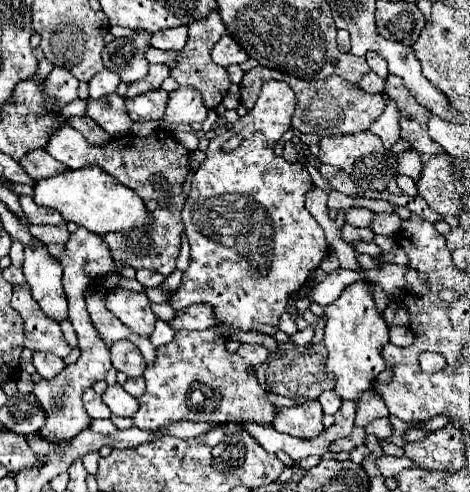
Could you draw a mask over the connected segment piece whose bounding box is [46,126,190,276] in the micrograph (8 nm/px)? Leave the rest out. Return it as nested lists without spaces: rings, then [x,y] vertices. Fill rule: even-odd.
[[[66,126],[58,134],[52,136],[50,144],[46,146],[48,154],[66,164],[68,168],[86,168],[86,166],[100,166],[104,172],[114,176],[120,184],[132,188],[146,204],[148,212],[154,216],[154,226],[144,232],[142,236],[136,232],[118,232],[118,234],[108,234],[102,236],[108,246],[112,248],[112,254],[116,262],[122,258],[122,266],[132,266],[132,268],[148,268],[154,272],[160,272],[162,276],[170,276],[176,266],[174,260],[180,252],[180,238],[182,238],[182,202],[186,194],[182,192],[182,184],[186,182],[186,176],[190,172],[190,152],[170,134],[164,130],[154,132],[152,136],[138,138],[134,134],[122,136],[122,138],[112,138],[104,146],[92,146],[76,132],[74,128]]]

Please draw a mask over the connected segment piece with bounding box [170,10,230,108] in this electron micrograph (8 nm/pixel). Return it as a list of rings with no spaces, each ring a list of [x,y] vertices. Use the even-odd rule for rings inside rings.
[[[212,10],[206,18],[192,22],[190,24],[190,38],[188,38],[188,42],[186,42],[180,58],[178,58],[178,66],[176,66],[174,72],[170,72],[170,76],[178,84],[196,86],[202,92],[202,96],[204,96],[206,108],[216,108],[222,102],[222,98],[226,96],[228,86],[230,86],[230,78],[226,74],[226,68],[214,64],[212,58],[210,58],[210,50],[222,38],[222,34],[226,34],[226,28],[224,28],[224,24],[220,20],[220,14],[216,10]]]

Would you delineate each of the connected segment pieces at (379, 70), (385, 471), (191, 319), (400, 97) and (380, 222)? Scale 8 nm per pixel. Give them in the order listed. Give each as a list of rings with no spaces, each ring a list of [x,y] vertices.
[[[368,52],[366,54],[366,60],[368,60],[368,66],[370,70],[374,70],[378,76],[386,78],[390,72],[388,72],[388,66],[386,66],[386,60],[378,54],[378,52]]]
[[[382,456],[378,460],[378,468],[382,472],[382,476],[396,476],[398,472],[406,470],[406,468],[414,468],[416,464],[412,464],[412,460],[408,460],[406,456],[404,458],[396,458],[396,456]]]
[[[192,304],[188,308],[178,310],[176,318],[170,324],[176,330],[204,330],[218,322],[220,320],[210,304]]]
[[[388,76],[386,78],[386,88],[384,92],[388,96],[392,96],[402,112],[402,120],[400,120],[400,130],[402,130],[402,138],[408,138],[412,148],[418,150],[420,154],[444,154],[444,148],[440,148],[440,144],[436,144],[430,136],[428,136],[428,120],[432,116],[432,112],[428,108],[424,108],[422,104],[418,104],[416,98],[410,96],[408,88],[404,88],[404,82],[400,82],[400,76]]]
[[[376,214],[370,228],[374,230],[374,234],[394,236],[402,228],[402,220],[398,218],[398,214]]]

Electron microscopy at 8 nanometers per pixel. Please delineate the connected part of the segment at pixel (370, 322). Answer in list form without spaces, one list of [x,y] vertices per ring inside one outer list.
[[[358,280],[346,286],[336,302],[324,310],[324,340],[328,348],[326,368],[336,376],[336,392],[342,400],[358,400],[358,396],[368,390],[372,378],[384,370],[384,360],[380,356],[382,346],[388,342],[388,324],[376,308],[372,284],[368,280]]]

